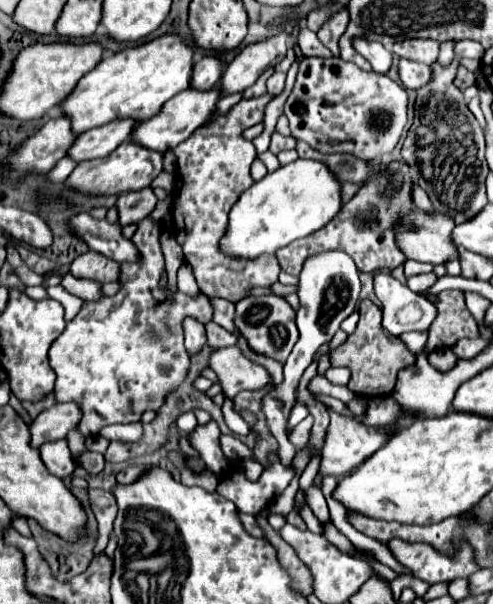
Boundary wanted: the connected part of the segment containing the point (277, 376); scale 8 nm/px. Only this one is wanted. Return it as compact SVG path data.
M238 333L238 346L241 348L243 354L248 359L256 362L256 364L264 366L266 370L268 370L272 377L272 384L278 385L283 381L283 365L272 358L268 358L266 356L252 352L240 333Z

